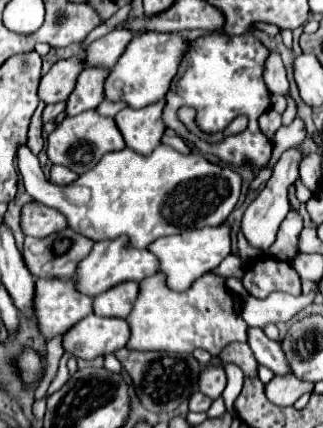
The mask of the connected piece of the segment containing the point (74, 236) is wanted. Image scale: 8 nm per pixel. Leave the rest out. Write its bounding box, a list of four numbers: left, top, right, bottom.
[25,228,93,278]

